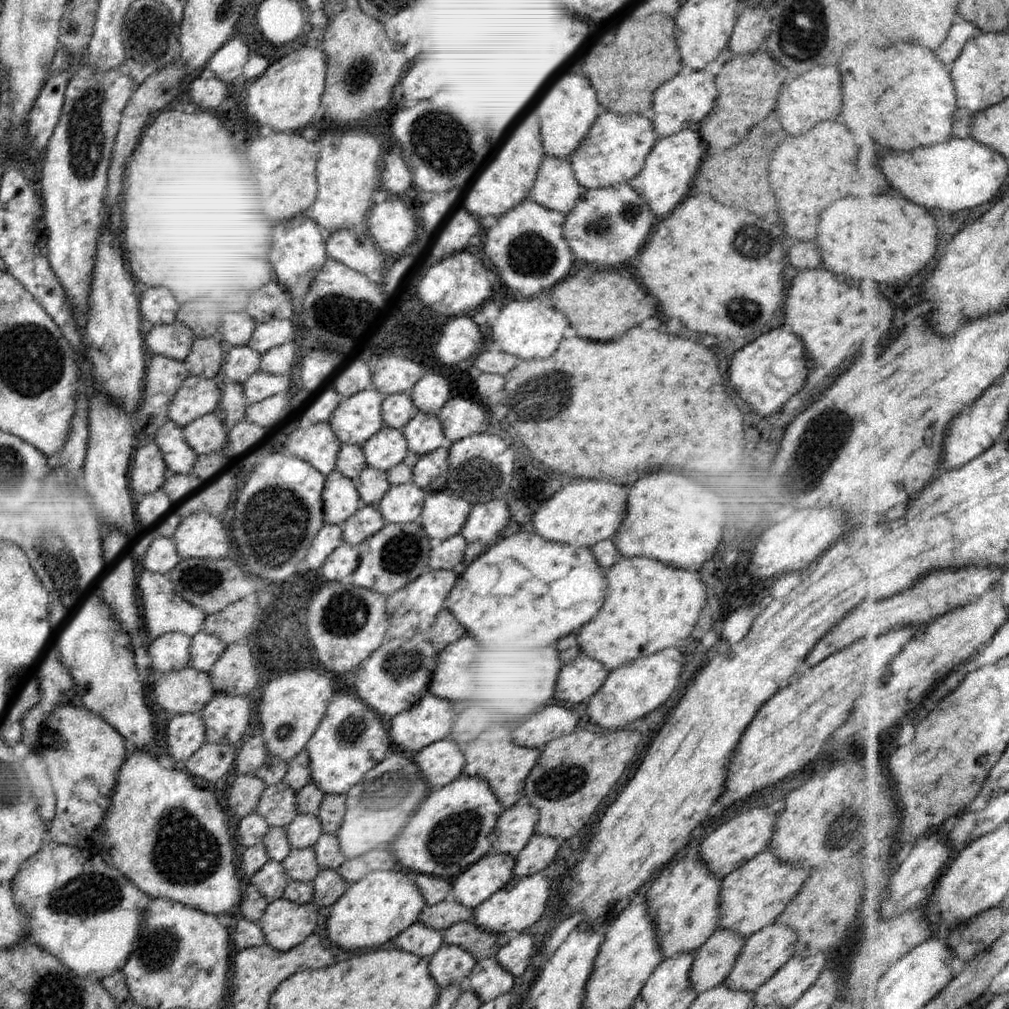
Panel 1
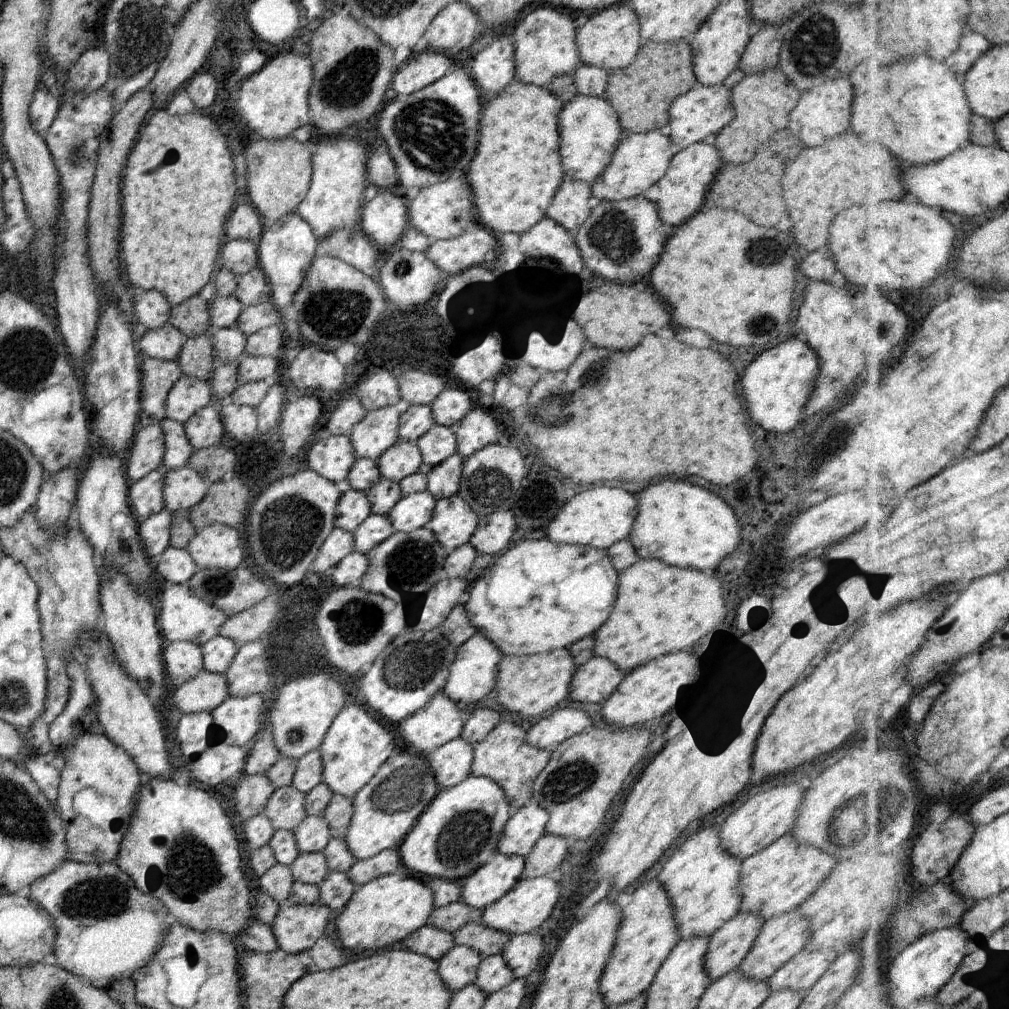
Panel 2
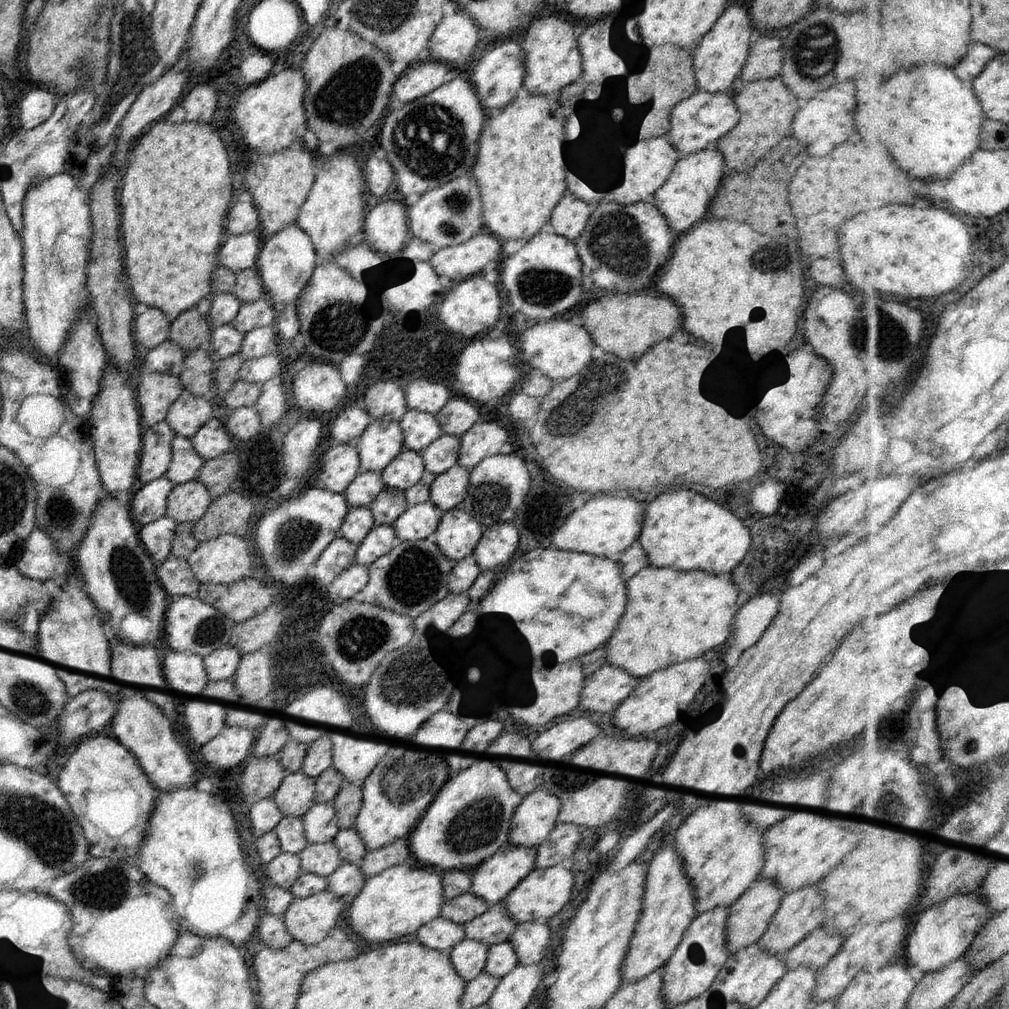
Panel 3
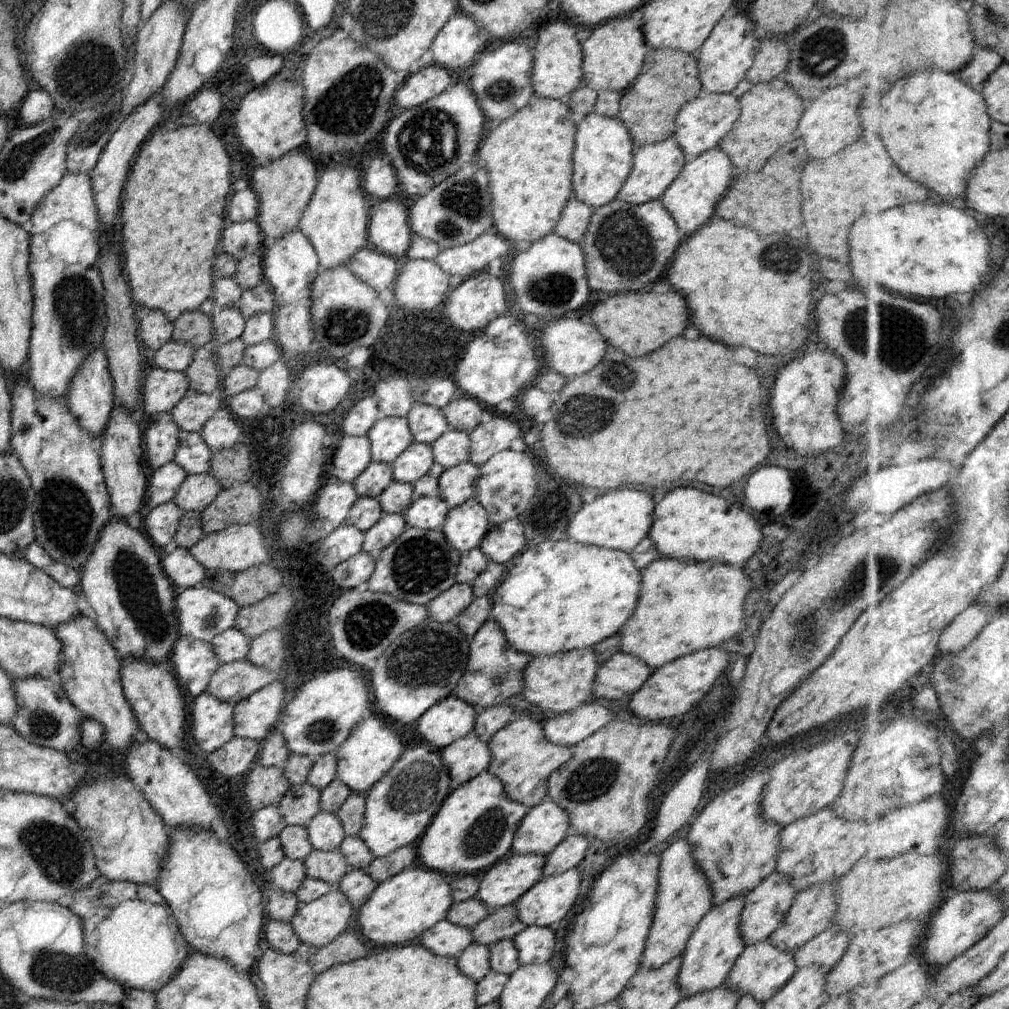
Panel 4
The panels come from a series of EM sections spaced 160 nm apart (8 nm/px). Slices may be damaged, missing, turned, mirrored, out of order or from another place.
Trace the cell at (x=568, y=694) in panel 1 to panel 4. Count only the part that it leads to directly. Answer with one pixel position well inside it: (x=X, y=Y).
(x=621, y=676)

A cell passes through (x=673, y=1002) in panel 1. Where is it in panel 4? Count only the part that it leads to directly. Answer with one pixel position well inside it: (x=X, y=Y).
(x=715, y=944)

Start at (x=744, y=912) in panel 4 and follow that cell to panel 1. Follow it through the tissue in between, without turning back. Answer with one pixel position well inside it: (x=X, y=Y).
(x=713, y=962)

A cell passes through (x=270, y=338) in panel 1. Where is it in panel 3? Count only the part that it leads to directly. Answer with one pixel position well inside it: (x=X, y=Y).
(x=261, y=314)

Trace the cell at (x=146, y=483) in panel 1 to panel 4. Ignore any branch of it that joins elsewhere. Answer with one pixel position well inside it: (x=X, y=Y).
(x=163, y=438)

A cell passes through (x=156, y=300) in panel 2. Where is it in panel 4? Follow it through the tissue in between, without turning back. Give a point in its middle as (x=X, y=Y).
(x=155, y=330)

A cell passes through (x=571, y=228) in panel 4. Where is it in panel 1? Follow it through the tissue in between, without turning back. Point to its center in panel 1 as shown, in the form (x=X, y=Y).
(x=557, y=190)

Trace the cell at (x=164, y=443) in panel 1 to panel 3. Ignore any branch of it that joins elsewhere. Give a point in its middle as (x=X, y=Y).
(x=186, y=464)

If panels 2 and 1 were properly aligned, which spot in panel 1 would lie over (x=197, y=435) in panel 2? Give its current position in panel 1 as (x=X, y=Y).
(x=207, y=444)

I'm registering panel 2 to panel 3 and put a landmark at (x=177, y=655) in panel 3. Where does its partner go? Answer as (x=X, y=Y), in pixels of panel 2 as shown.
(x=180, y=643)

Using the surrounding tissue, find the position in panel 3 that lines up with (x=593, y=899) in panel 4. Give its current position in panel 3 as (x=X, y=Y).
(x=595, y=890)

